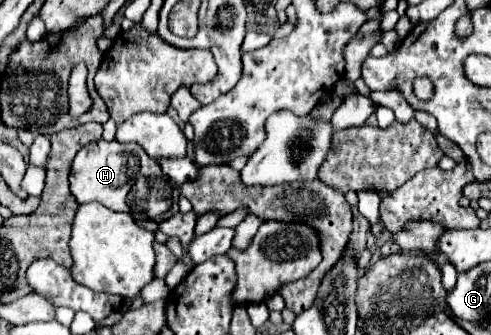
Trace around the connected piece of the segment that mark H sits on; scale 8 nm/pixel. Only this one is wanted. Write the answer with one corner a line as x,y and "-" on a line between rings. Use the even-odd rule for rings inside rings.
97,140
83,146
73,160
69,182
71,192
79,204
99,202
115,212
129,212
135,220
161,222
177,212
177,188
173,186
173,182
169,182
169,178
165,178
165,174
161,174
159,162
155,158
149,158
149,154
145,154
145,150
137,144

